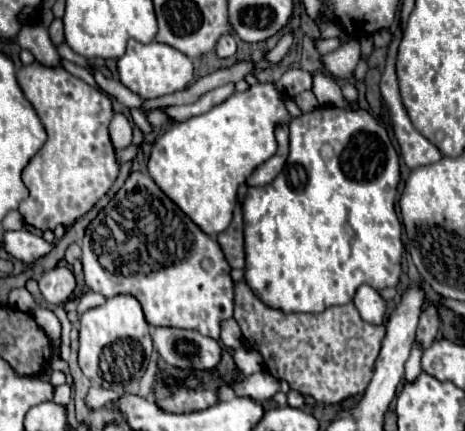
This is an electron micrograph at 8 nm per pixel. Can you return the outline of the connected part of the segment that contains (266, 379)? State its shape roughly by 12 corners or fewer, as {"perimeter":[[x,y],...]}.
{"perimeter":[[259,371],[231,389],[239,397],[265,403],[279,391],[279,381]]}

